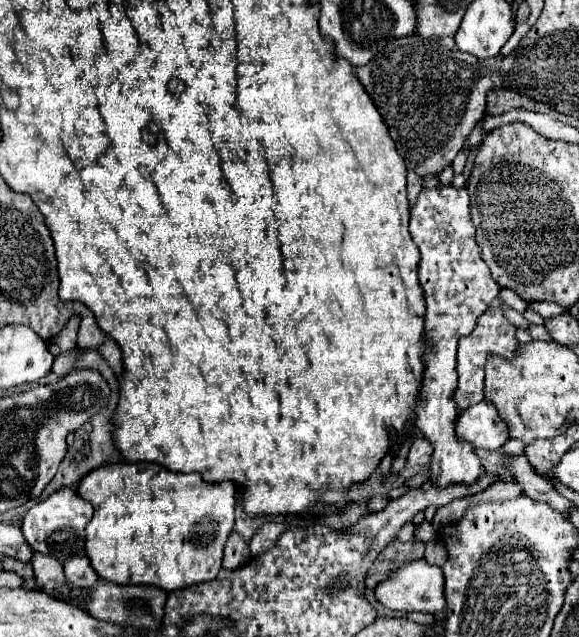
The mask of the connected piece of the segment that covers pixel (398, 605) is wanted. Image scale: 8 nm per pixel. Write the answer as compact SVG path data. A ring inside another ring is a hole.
M416 559L410 561L406 565L402 565L398 571L394 571L394 575L386 581L382 581L376 587L376 599L394 611L422 611L422 613L432 613L438 615L444 611L446 607L446 599L444 599L444 591L442 591L442 569L436 565L428 565L424 559Z

